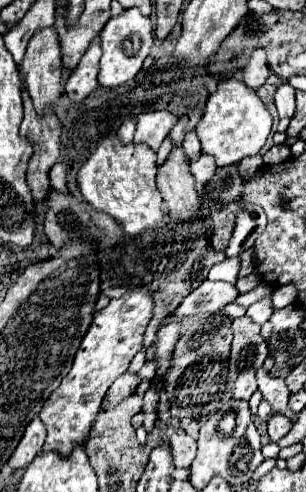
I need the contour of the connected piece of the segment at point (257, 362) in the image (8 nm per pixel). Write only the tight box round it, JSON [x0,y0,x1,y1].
[230,316,268,400]

